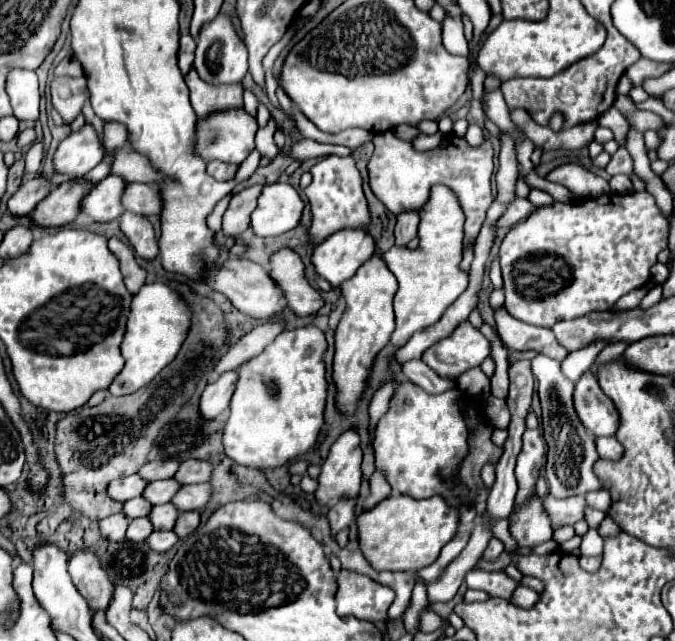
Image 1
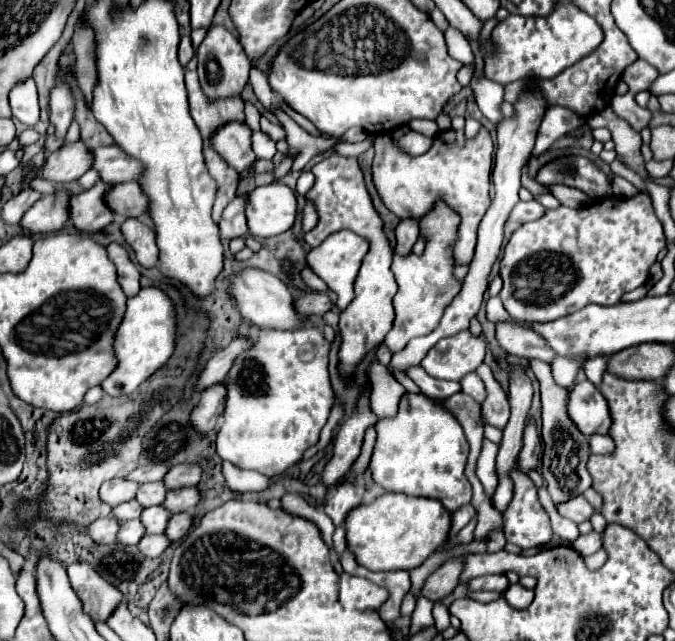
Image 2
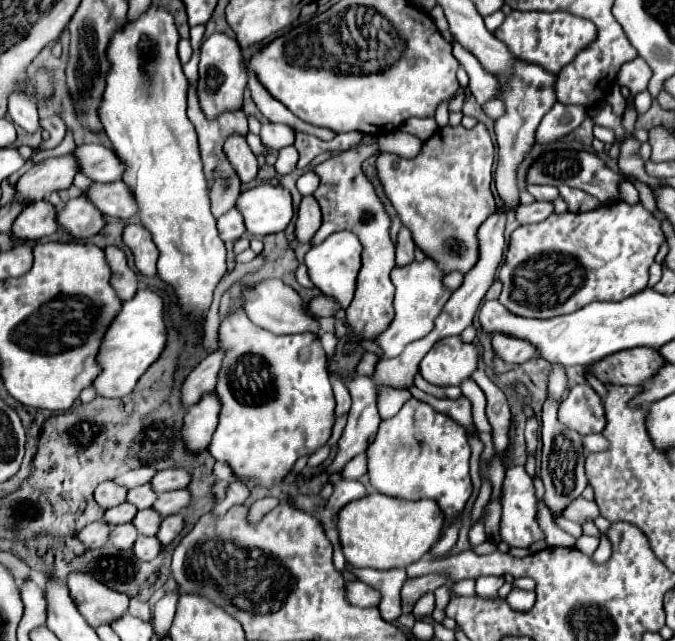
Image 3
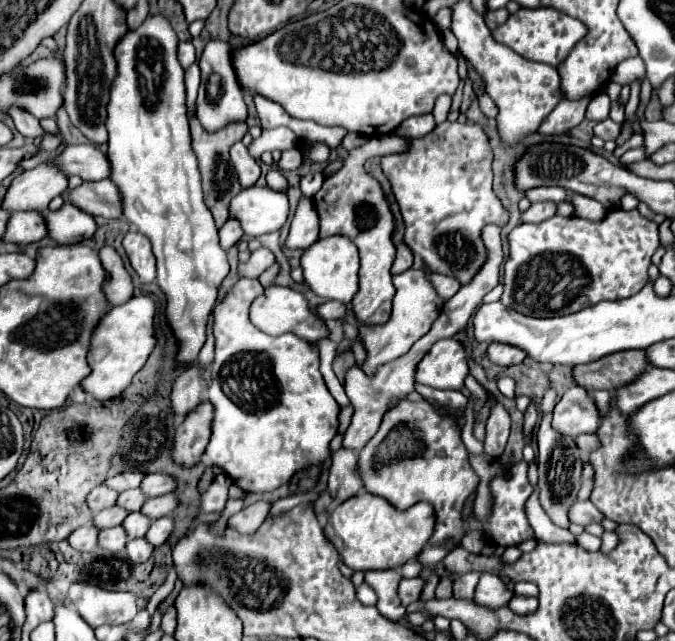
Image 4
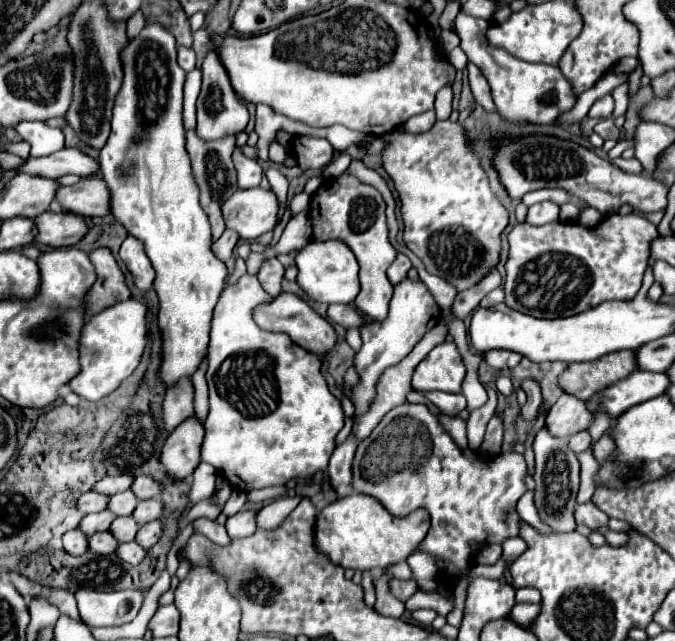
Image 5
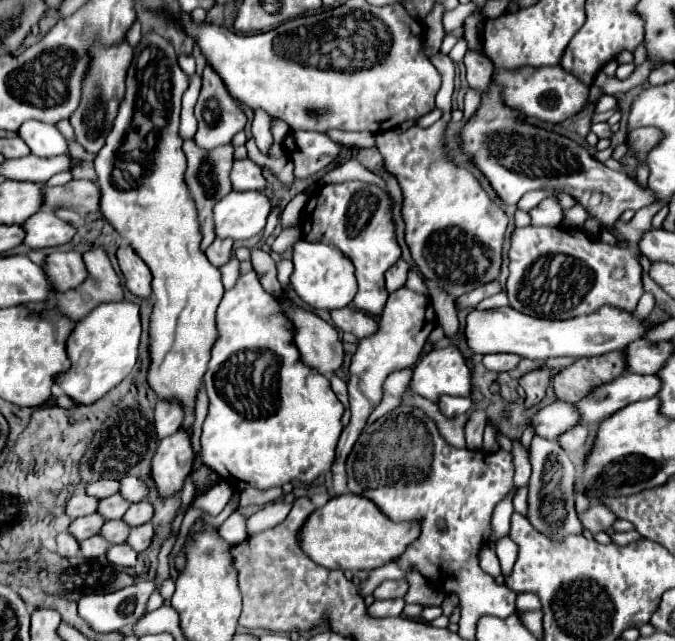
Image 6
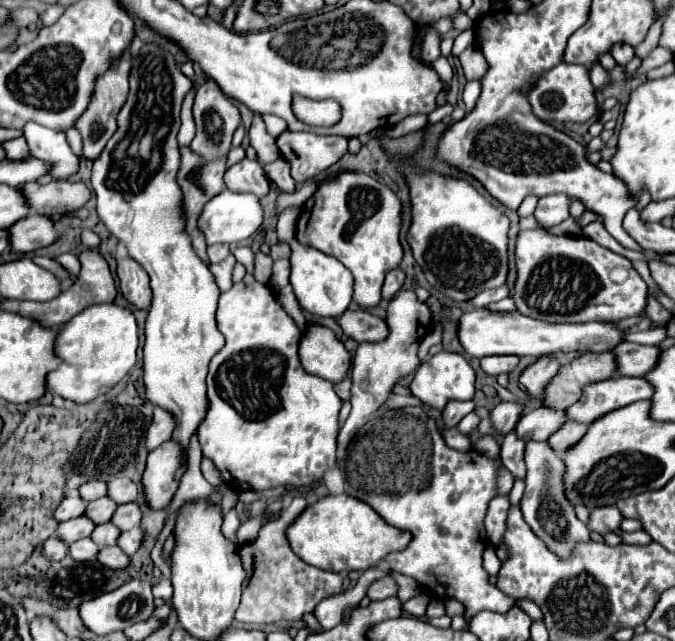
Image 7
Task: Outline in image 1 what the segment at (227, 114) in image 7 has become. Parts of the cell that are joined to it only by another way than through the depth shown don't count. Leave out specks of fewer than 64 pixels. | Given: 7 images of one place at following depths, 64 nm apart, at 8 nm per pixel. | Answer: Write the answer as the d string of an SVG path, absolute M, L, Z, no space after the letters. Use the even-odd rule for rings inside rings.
M218 14L216 20L212 20L210 24L206 24L200 30L194 68L204 82L214 84L214 86L218 86L218 84L240 84L244 80L244 76L248 74L248 56L246 56L244 42L238 38L228 16Z

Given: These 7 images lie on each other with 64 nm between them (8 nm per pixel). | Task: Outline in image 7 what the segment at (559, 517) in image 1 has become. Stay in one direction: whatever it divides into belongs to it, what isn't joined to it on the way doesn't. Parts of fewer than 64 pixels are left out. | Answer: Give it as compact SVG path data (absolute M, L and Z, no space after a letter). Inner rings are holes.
M604 506L604 508L596 508L596 512L590 512L588 528L598 534L618 532L622 520L624 520L624 516L616 506Z

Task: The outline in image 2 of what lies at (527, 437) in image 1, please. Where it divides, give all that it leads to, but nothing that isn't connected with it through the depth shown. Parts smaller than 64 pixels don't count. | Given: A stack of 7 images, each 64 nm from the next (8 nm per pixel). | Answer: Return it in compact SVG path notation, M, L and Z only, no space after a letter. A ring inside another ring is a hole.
M528 424L524 428L524 446L520 450L520 470L522 472L528 472L532 468L538 466L538 460L540 460L540 454L542 454L542 444L540 444L540 434L538 434L538 426L536 424Z

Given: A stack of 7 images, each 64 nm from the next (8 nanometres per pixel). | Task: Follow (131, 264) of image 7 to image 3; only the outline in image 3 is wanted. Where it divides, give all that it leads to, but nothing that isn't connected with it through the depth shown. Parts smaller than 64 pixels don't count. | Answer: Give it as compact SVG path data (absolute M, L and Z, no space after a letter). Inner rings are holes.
M128 224L124 230L124 244L134 256L134 264L142 276L156 276L158 252L150 234L140 224Z

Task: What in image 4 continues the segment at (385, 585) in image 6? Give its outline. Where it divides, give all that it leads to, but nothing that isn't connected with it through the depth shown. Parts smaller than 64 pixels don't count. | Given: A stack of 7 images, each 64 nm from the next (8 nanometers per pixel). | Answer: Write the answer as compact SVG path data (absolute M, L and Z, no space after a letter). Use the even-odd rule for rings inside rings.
M412 578L412 580L402 580L402 582L400 582L400 588L398 588L402 604L404 604L404 606L408 606L408 604L410 604L412 600L420 598L422 586L424 586L424 582L422 582L420 578Z

